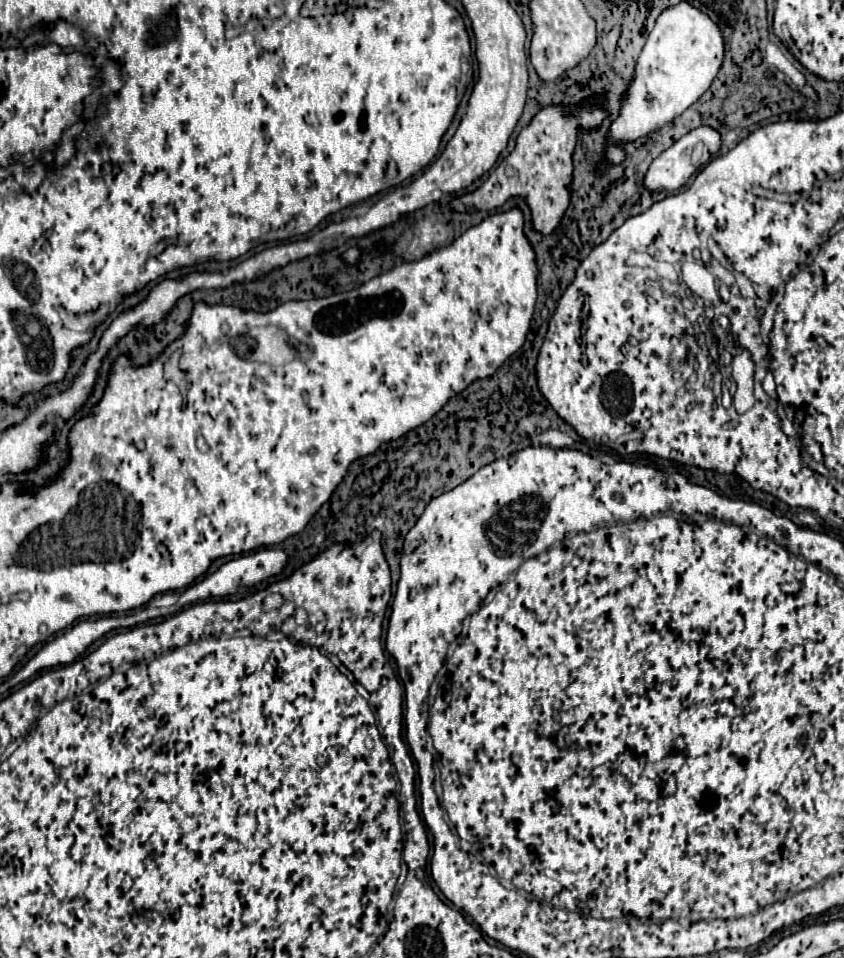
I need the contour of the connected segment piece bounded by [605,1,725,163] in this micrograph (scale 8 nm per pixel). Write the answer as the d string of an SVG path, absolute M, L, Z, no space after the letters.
M687 1L667 7L655 21L653 31L637 59L635 79L629 85L627 97L623 101L619 117L609 129L607 161L621 163L625 159L623 145L637 137L657 131L677 115L681 115L689 105L693 105L717 77L723 61L723 33L721 27L711 21L711 17Z

